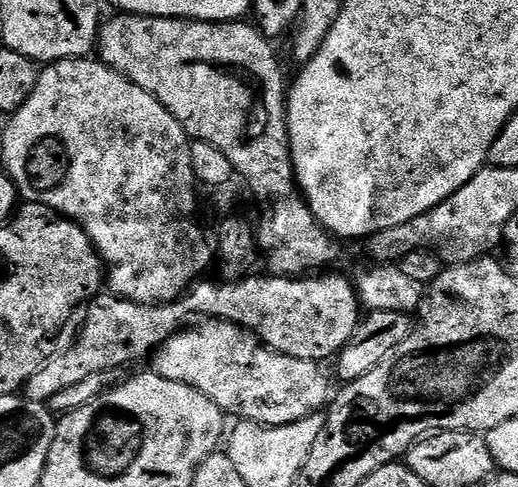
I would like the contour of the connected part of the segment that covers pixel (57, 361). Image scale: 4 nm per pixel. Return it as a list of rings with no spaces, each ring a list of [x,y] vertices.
[[[263,273],[237,281],[218,281],[218,284],[198,281],[187,287],[174,302],[157,305],[133,303],[116,295],[99,293],[89,303],[74,310],[70,322],[61,332],[60,342],[47,354],[42,366],[36,373],[32,373],[32,377],[26,383],[25,398],[49,404],[50,398],[60,393],[60,389],[79,383],[91,373],[118,371],[133,359],[142,359],[146,354],[147,358],[169,335],[173,335],[185,324],[182,322],[189,315],[202,315],[198,317],[203,320],[222,319],[225,323],[237,324],[249,331],[259,343],[264,343],[273,351],[279,351],[288,357],[315,361],[333,360],[338,352],[344,349],[344,345],[356,329],[360,318],[360,304],[356,298],[355,284],[351,280],[349,283],[342,275],[326,274],[330,273],[314,273],[309,277],[279,277]]]

